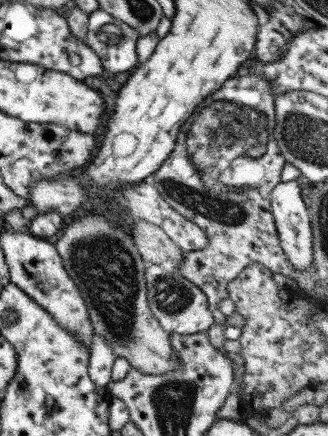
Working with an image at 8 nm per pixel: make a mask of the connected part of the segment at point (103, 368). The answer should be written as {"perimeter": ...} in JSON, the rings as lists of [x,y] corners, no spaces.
{"perimeter":[[[94,334],[90,341],[87,365],[88,377],[94,385],[105,387],[106,383],[111,380],[110,373],[114,359],[115,355],[112,353],[110,345],[106,345],[98,335]]]}

